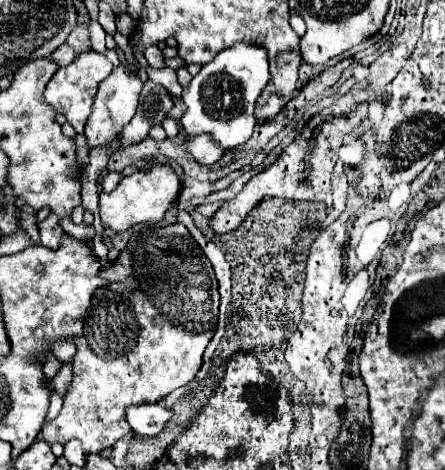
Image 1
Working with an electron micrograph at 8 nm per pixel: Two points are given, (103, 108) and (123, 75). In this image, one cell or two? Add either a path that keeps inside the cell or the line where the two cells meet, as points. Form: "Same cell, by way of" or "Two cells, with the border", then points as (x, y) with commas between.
Same cell, by way of (101, 102)

